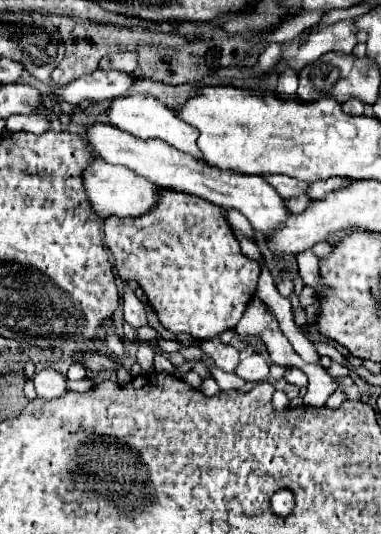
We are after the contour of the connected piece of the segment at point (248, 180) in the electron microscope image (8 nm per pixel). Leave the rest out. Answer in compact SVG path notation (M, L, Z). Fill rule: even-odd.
M96 123L88 129L86 141L92 145L94 153L100 155L110 165L124 165L132 169L134 173L156 181L158 185L166 189L174 189L180 193L190 193L196 197L202 197L206 201L212 201L224 209L236 209L240 211L254 229L260 233L268 233L270 229L278 227L290 211L284 207L284 199L258 175L242 175L234 173L230 169L218 169L208 165L204 159L196 159L188 153L182 153L178 149L172 149L160 139L146 139L140 141L132 137L126 131L120 131L112 125Z

